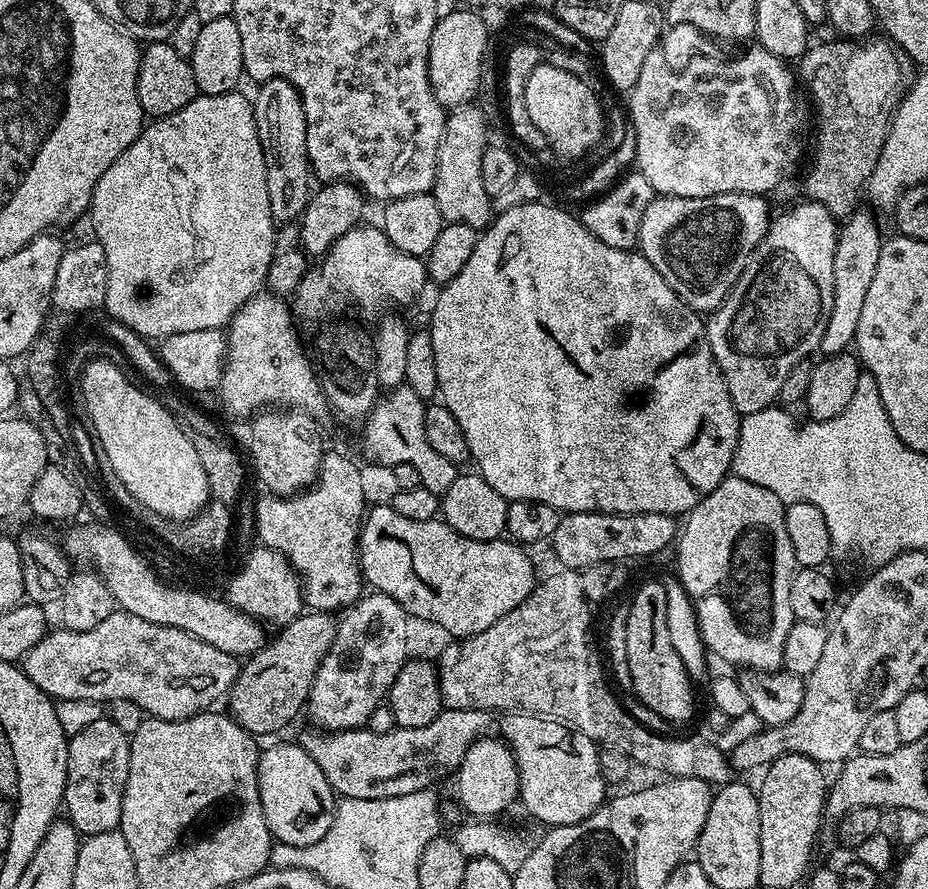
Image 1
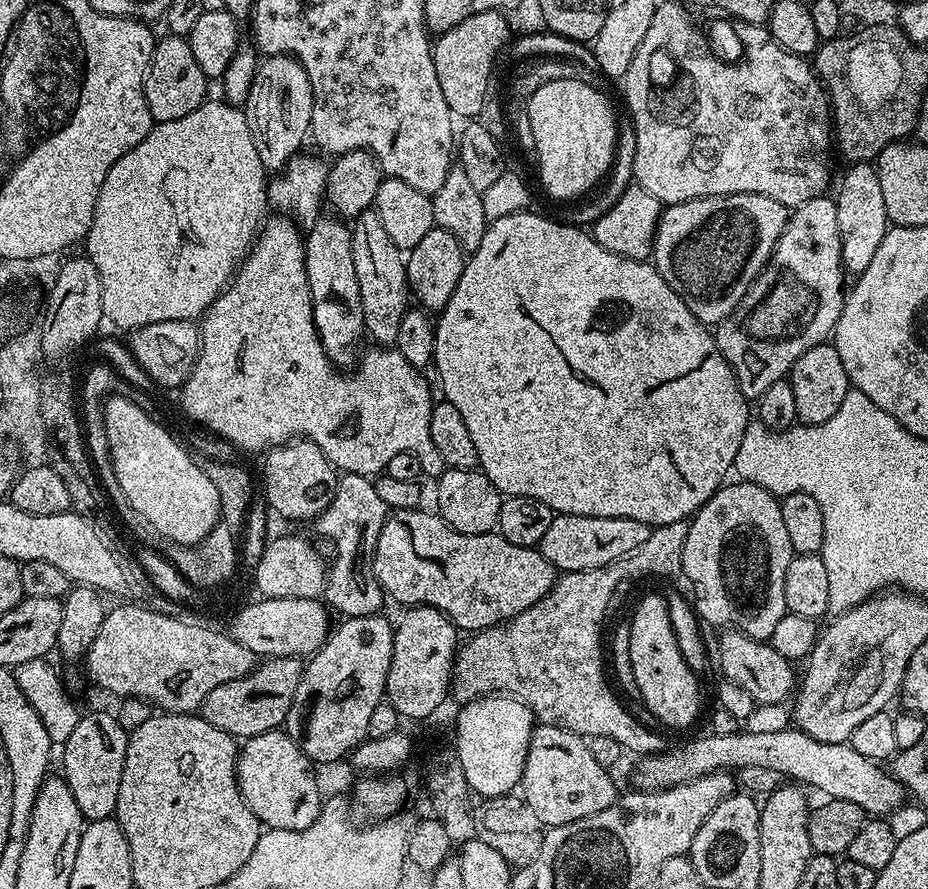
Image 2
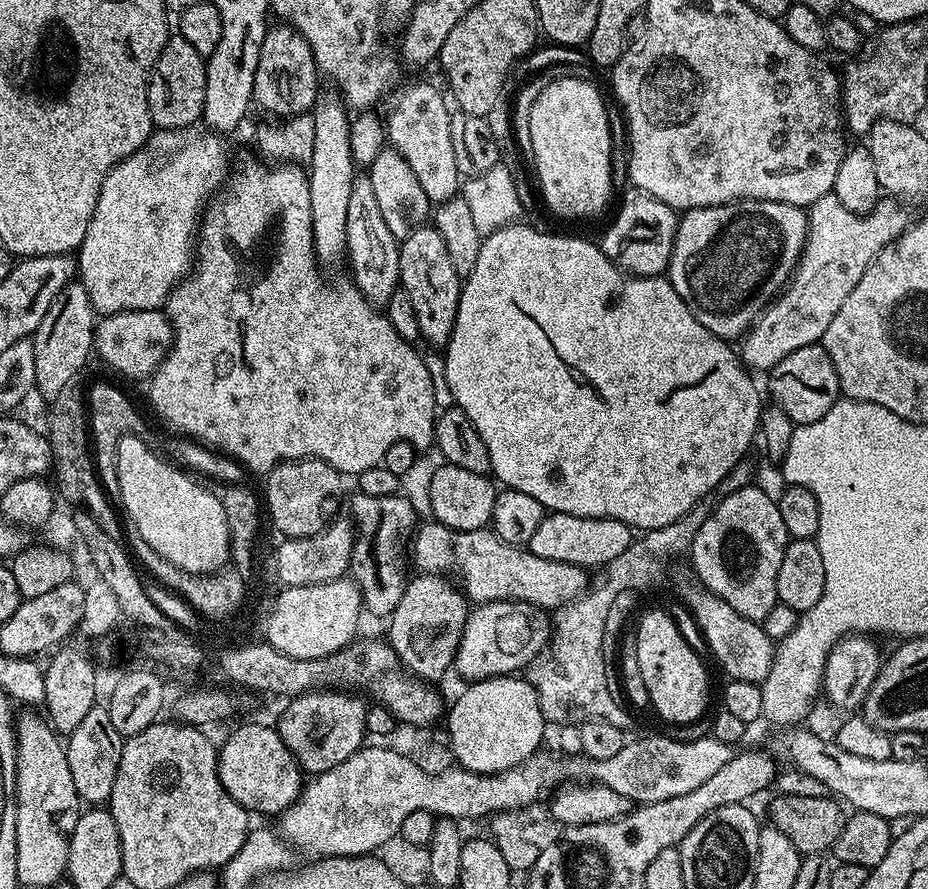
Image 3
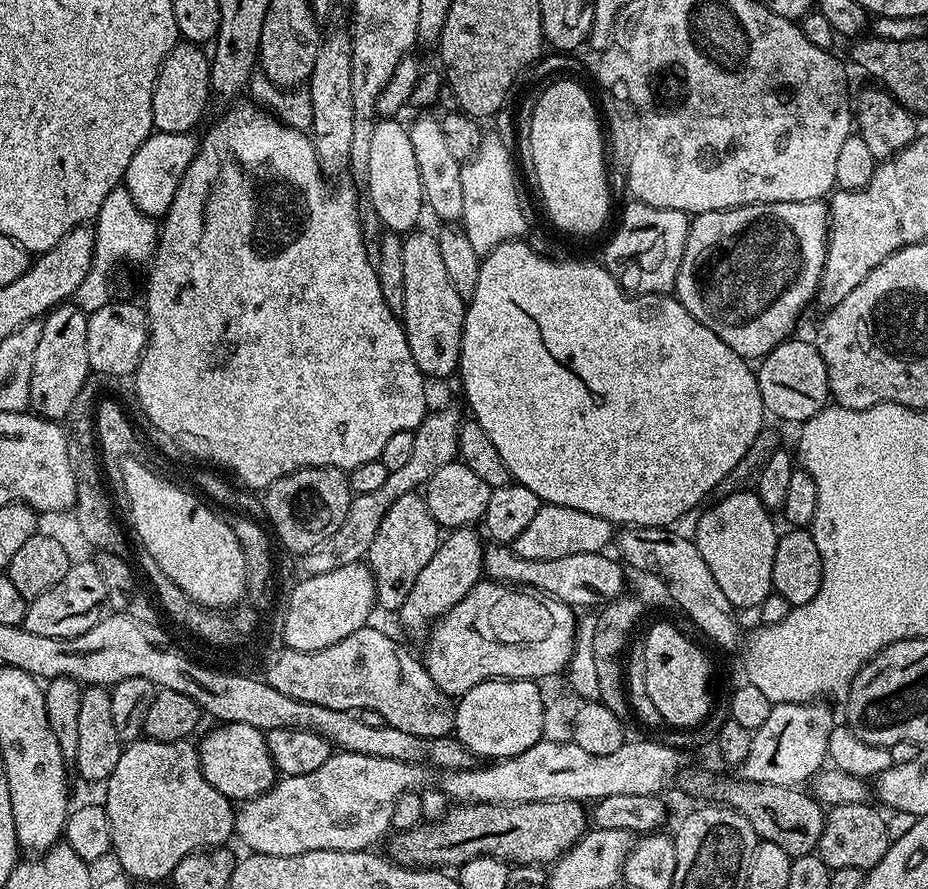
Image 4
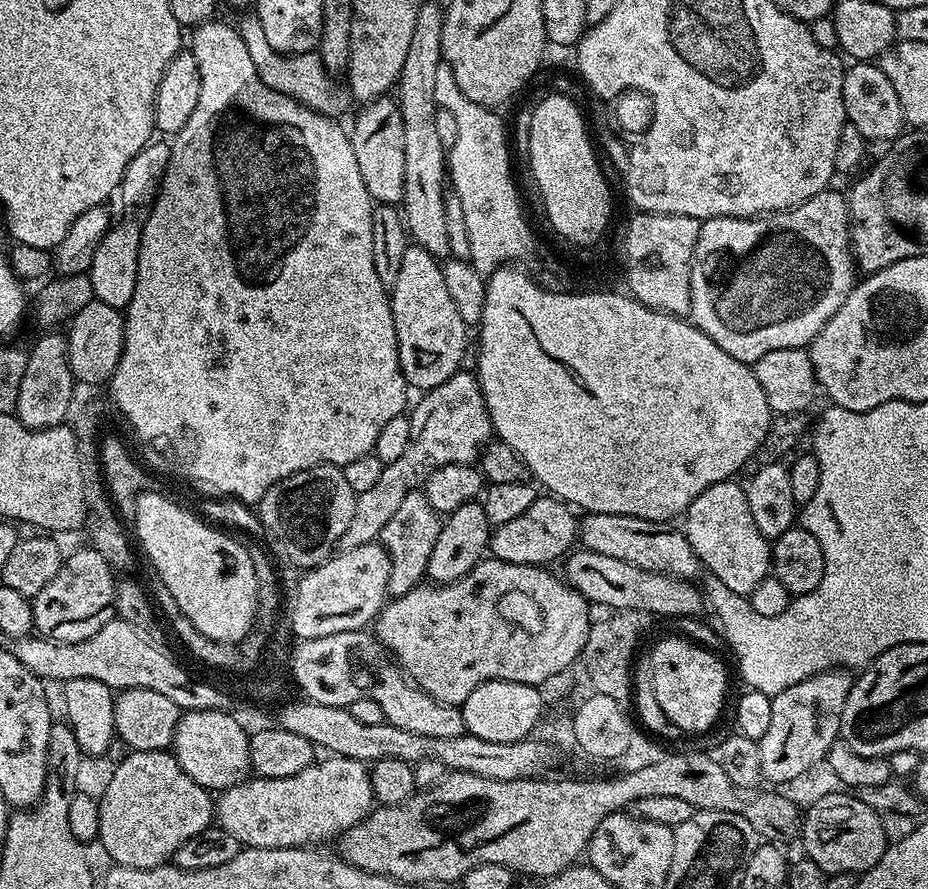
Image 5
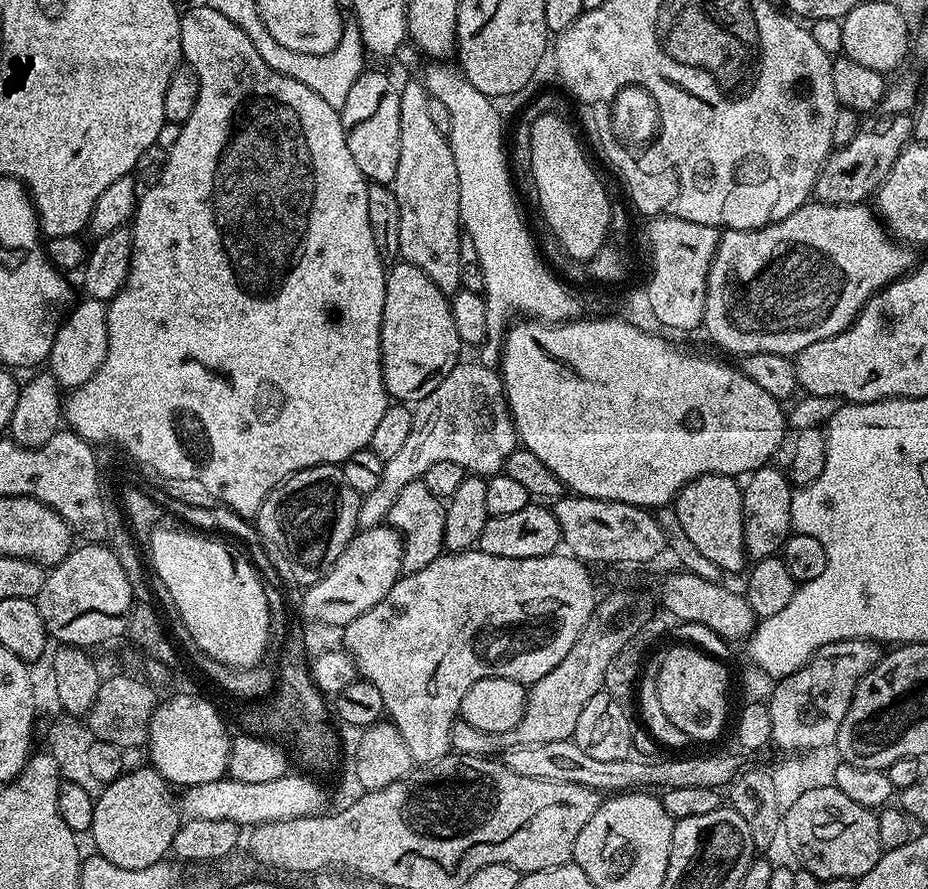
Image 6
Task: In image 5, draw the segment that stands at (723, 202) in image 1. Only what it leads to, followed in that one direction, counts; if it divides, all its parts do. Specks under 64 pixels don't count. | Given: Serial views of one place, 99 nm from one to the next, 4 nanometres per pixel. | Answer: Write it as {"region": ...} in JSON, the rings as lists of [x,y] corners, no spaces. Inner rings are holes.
{"region":[[[825,190],[814,194],[814,198],[793,208],[788,208],[784,212],[773,212],[766,216],[748,216],[747,218],[723,216],[722,218],[710,218],[701,223],[690,270],[690,302],[692,303],[690,320],[710,338],[714,338],[714,342],[718,342],[718,346],[722,350],[726,350],[726,354],[730,354],[730,358],[738,358],[738,362],[752,366],[755,365],[758,358],[762,358],[762,354],[770,354],[770,350],[807,349],[813,338],[826,326],[826,322],[830,322],[830,318],[834,318],[834,314],[838,314],[838,306],[842,306],[842,302],[846,302],[846,298],[856,287],[858,269],[852,255],[848,202],[843,191],[841,193],[832,191]]]}

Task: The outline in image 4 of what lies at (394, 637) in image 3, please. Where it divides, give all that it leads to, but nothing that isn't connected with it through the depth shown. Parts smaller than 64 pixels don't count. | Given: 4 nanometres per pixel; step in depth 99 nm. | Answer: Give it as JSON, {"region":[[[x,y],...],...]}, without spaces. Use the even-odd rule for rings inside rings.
{"region":[[[472,526],[465,528],[451,529],[441,539],[438,550],[430,562],[426,562],[414,582],[414,587],[410,589],[410,595],[406,597],[406,602],[398,613],[400,624],[408,632],[427,633],[433,623],[446,615],[485,575],[484,571],[484,550],[485,541],[480,541],[481,533]]]}

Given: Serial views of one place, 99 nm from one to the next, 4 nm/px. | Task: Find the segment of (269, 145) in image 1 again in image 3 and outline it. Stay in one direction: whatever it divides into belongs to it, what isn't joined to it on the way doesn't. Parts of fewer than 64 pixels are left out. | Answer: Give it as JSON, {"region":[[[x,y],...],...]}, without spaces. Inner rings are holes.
{"region":[[[283,22],[269,27],[258,54],[258,70],[254,70],[253,101],[257,105],[261,104],[272,118],[291,118],[311,113],[318,99],[316,79],[318,73],[314,54],[306,38]]]}

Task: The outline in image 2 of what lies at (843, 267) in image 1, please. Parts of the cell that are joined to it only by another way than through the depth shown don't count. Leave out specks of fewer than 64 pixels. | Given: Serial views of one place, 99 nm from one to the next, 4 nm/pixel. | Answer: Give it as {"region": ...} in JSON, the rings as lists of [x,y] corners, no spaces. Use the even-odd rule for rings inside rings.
{"region":[[[854,162],[848,168],[840,180],[840,189],[834,192],[836,225],[840,231],[840,263],[844,265],[845,273],[859,274],[870,266],[878,246],[882,246],[882,238],[889,230],[890,221],[875,163]]]}

